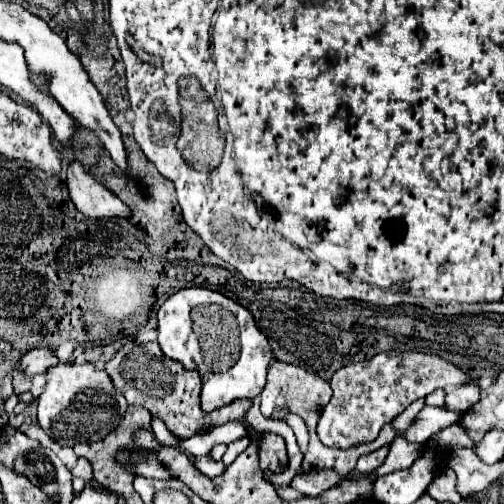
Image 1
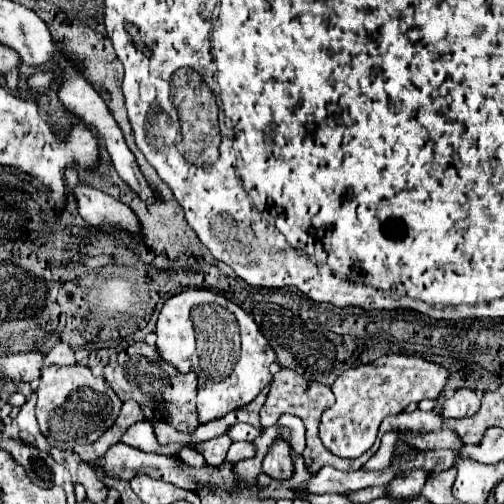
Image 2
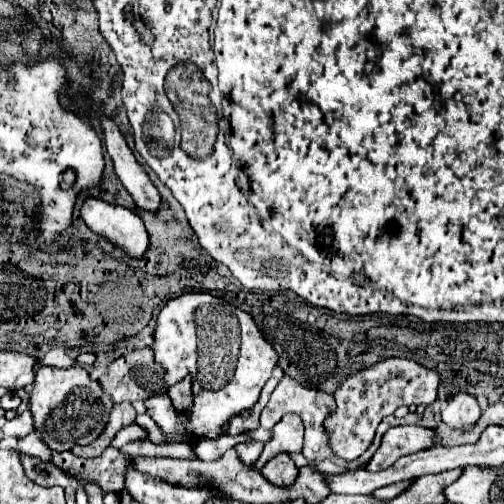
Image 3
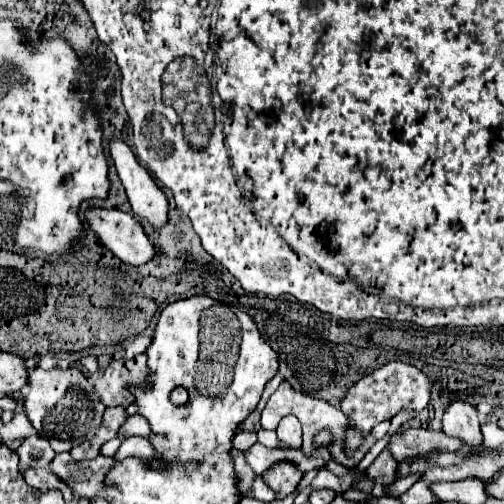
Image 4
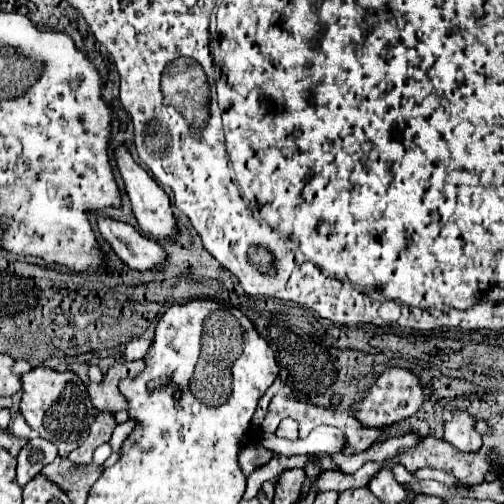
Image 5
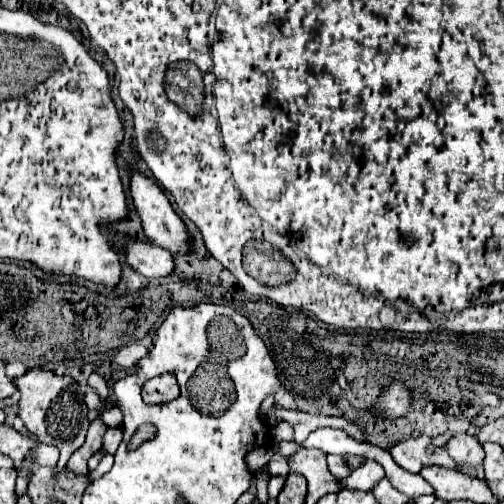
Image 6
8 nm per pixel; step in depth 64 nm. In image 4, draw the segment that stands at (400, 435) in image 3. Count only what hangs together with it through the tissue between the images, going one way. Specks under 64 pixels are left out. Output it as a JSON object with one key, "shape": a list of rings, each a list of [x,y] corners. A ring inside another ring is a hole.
{"shape":[[[384,450],[368,468],[368,476],[374,482],[372,486],[372,496],[374,498],[382,498],[382,496],[390,496],[388,486],[396,480],[396,468],[398,464],[394,462],[394,458],[390,456],[388,450]]]}

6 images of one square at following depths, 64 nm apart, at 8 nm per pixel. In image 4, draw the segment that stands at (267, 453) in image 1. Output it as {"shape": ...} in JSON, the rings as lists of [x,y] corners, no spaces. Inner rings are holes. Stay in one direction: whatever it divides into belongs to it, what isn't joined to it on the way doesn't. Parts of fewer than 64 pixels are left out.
{"shape":[[[276,462],[262,476],[266,484],[276,492],[276,498],[282,500],[296,490],[304,474],[292,462]]]}

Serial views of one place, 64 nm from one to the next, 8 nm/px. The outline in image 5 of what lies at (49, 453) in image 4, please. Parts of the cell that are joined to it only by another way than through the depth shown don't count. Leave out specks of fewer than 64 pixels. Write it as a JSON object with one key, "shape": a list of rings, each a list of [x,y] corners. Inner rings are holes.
{"shape":[[[34,438],[18,454],[18,484],[24,488],[32,476],[36,476],[44,466],[58,458],[57,447],[48,440]]]}

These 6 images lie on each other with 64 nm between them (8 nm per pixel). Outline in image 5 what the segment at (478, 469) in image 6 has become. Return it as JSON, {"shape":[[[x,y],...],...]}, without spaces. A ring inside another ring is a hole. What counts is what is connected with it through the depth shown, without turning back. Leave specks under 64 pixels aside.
{"shape":[[[456,412],[450,422],[446,422],[446,442],[460,452],[478,452],[482,448],[482,436],[474,430],[474,418],[466,412]]]}

